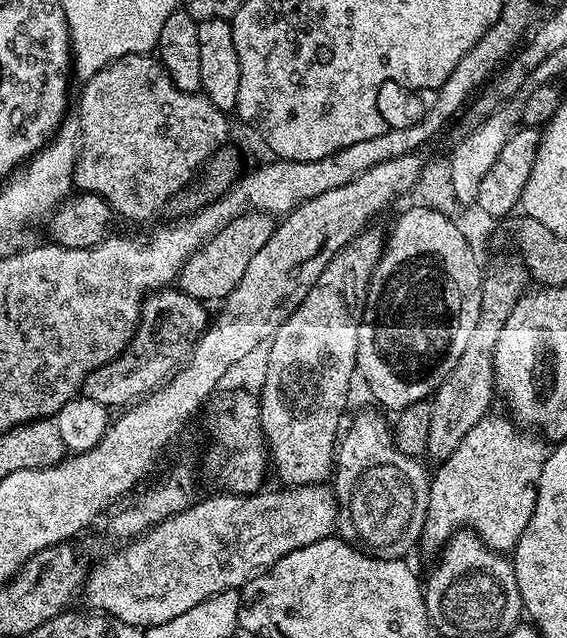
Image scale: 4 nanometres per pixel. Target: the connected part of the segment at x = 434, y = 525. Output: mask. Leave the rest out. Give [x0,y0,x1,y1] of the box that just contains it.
[420,412,546,554]

